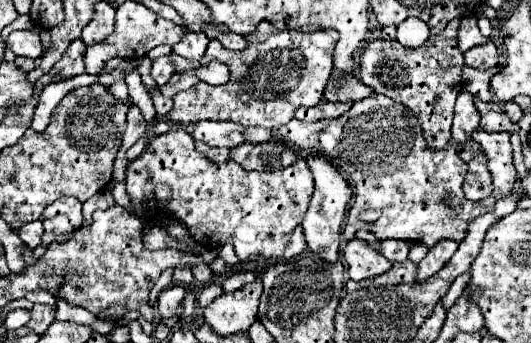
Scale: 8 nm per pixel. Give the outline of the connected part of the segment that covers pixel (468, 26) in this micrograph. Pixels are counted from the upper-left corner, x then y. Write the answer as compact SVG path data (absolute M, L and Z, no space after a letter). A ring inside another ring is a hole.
M476 16L462 18L460 32L458 32L458 48L460 48L460 52L466 52L466 50L470 50L474 46L482 46L486 42L488 42L488 38L484 38L480 34L480 28L476 26Z

